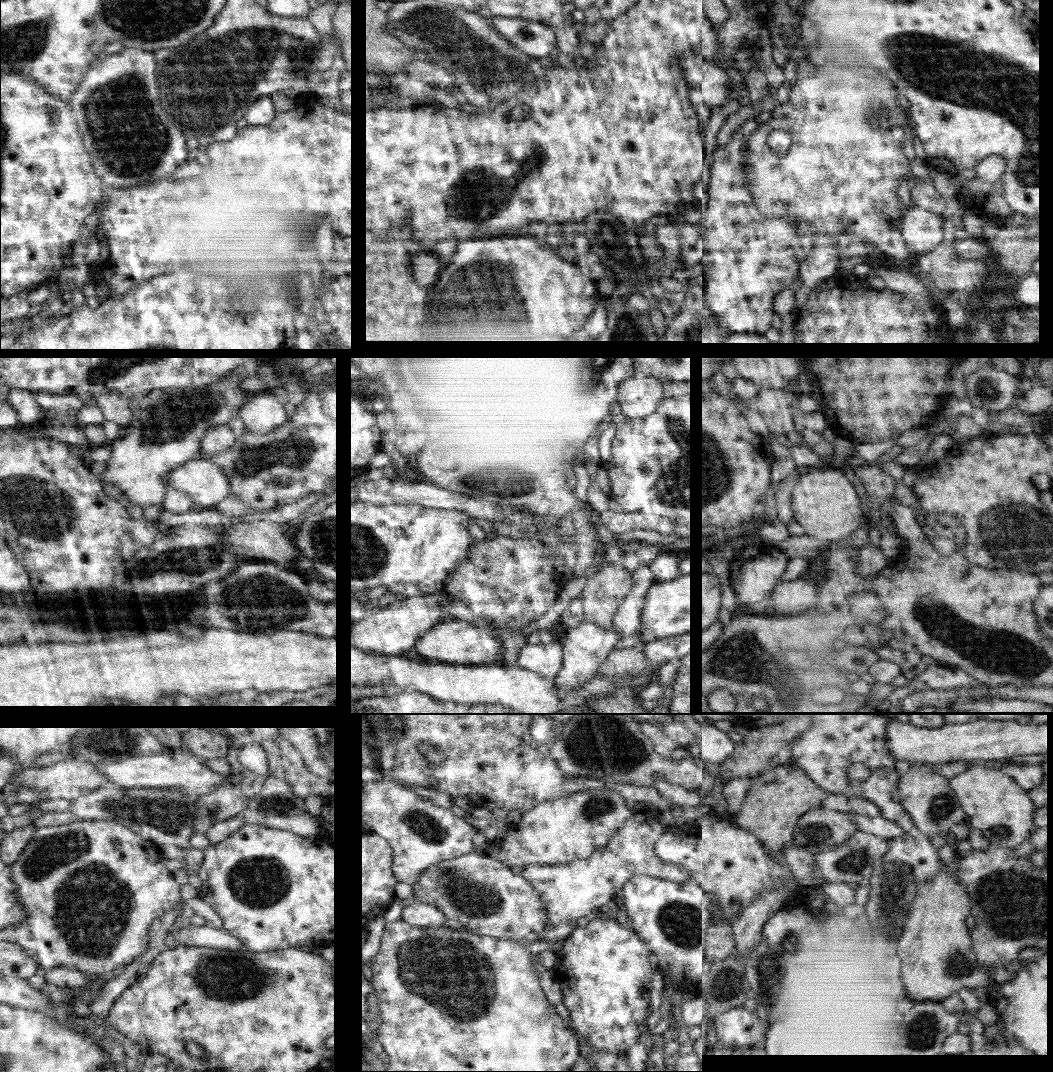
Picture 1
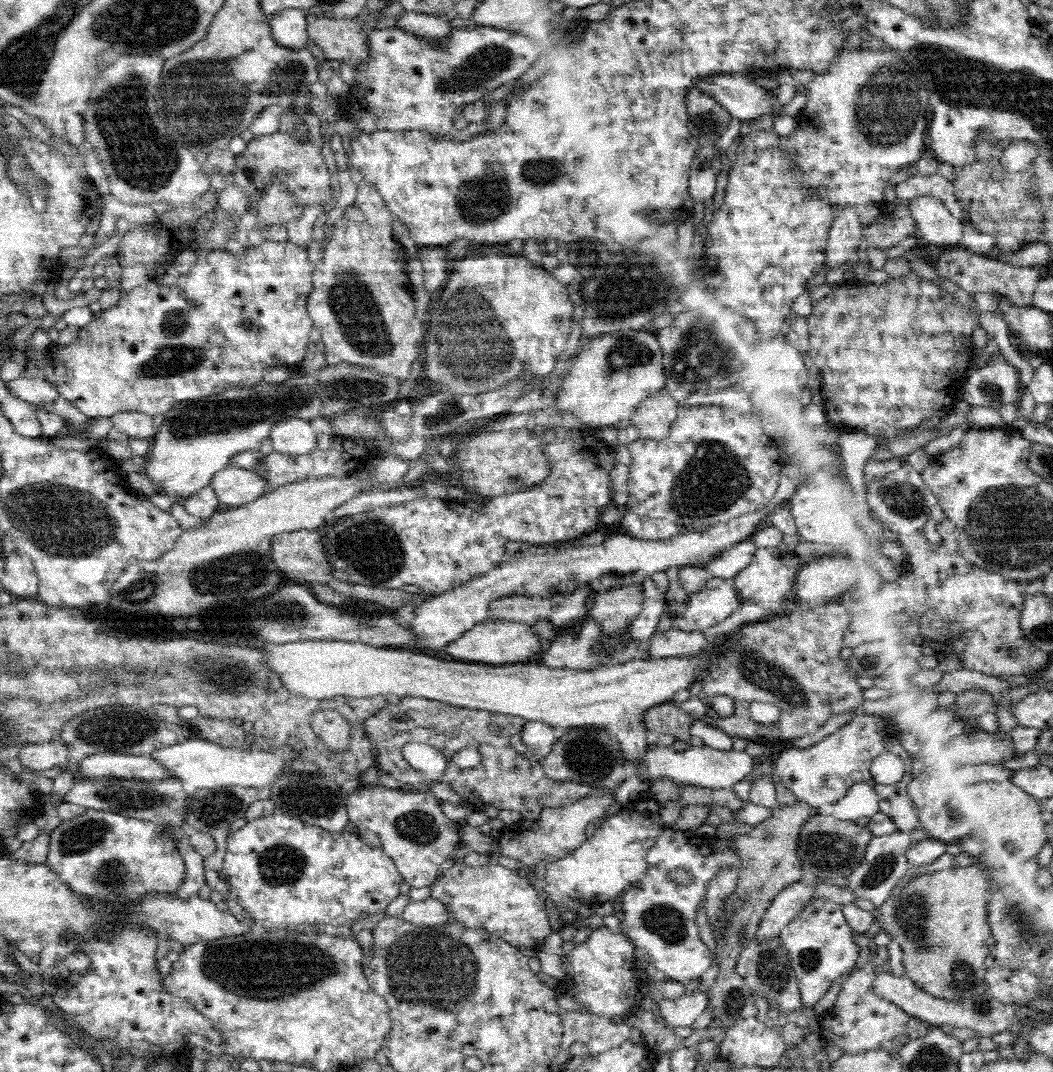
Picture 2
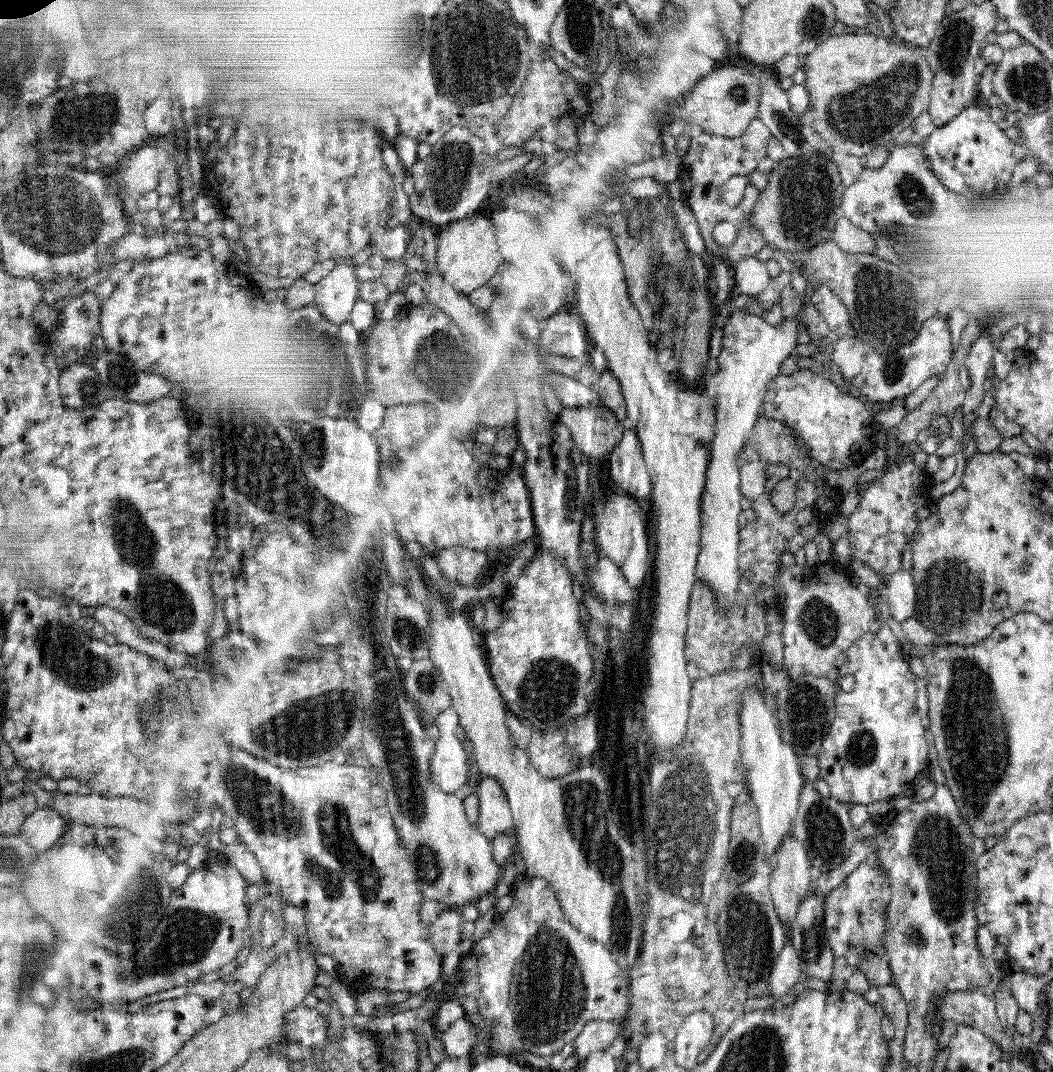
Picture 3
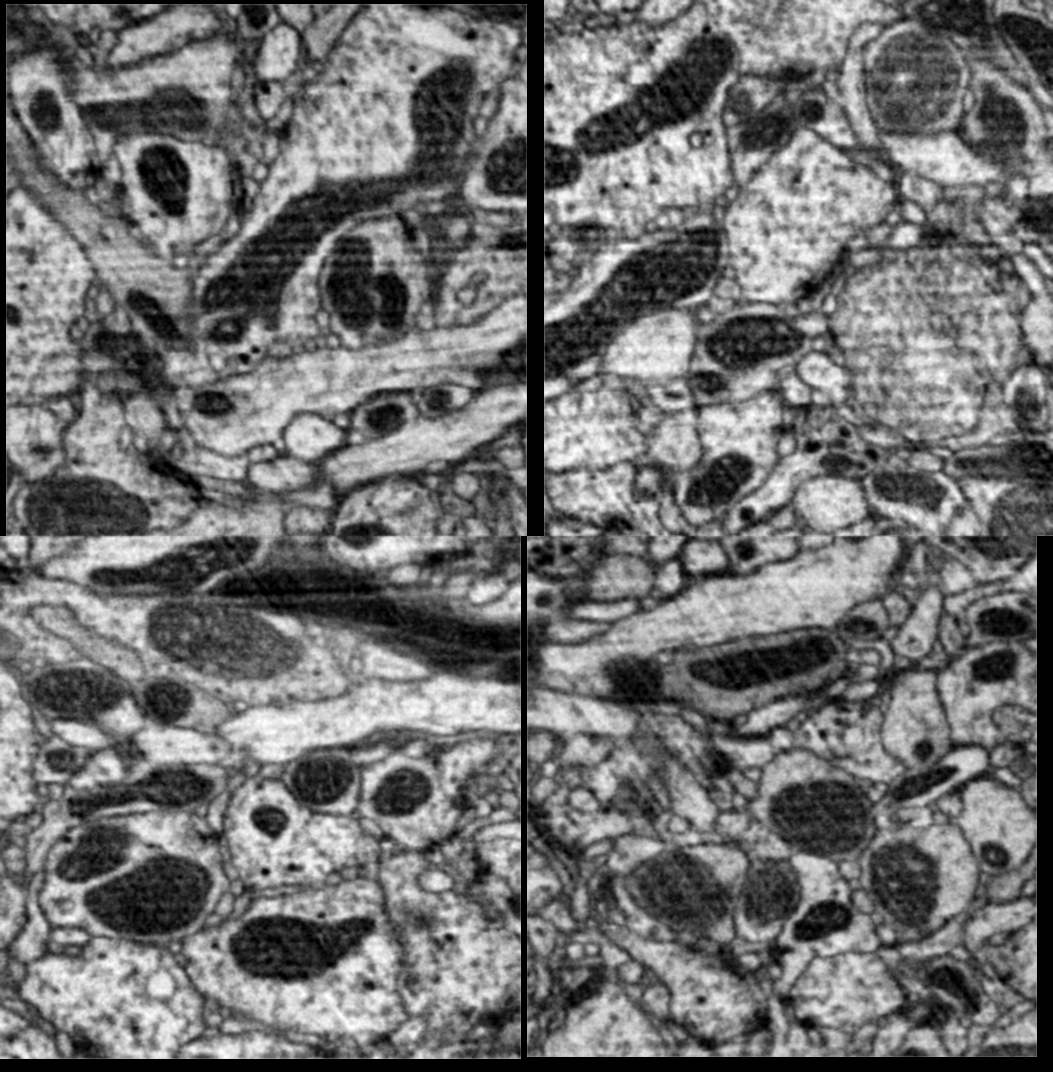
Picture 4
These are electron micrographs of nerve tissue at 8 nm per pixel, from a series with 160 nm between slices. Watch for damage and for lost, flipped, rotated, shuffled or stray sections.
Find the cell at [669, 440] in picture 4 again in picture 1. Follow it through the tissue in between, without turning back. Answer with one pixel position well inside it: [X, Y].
[638, 397]

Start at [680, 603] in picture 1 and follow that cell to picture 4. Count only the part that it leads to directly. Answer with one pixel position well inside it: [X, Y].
[702, 558]

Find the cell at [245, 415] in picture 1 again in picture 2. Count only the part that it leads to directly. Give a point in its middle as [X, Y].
[293, 436]

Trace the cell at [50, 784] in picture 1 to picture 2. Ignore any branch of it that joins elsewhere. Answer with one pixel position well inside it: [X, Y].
[122, 766]

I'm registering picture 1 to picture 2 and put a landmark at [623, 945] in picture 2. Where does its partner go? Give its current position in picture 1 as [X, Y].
[629, 938]

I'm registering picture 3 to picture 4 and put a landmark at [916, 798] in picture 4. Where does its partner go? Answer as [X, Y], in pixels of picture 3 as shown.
[772, 100]

